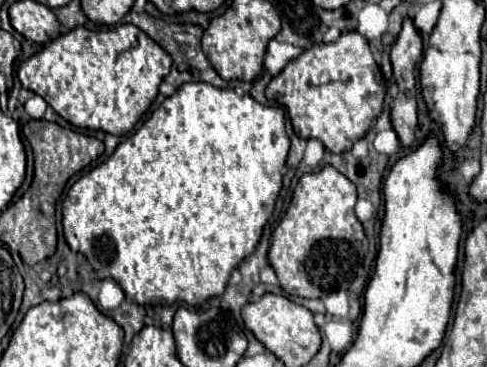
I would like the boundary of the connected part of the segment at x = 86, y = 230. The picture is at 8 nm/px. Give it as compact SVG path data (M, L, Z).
M202 81L184 83L182 87L176 89L172 97L168 97L156 111L152 111L152 115L142 123L142 127L132 137L128 137L116 147L116 151L108 157L108 161L94 167L72 185L62 205L64 237L72 251L78 251L86 257L86 261L90 263L98 279L106 279L106 277L114 279L124 289L126 297L140 305L146 305L146 299L148 301L162 299L168 305L176 301L184 301L194 307L202 305L206 299L224 293L232 269L256 249L262 229L274 211L274 203L282 187L282 169L288 157L288 149L290 149L290 139L284 129L284 111L280 107L260 105L250 95L240 97L232 89L218 89L210 83L202 83Z

